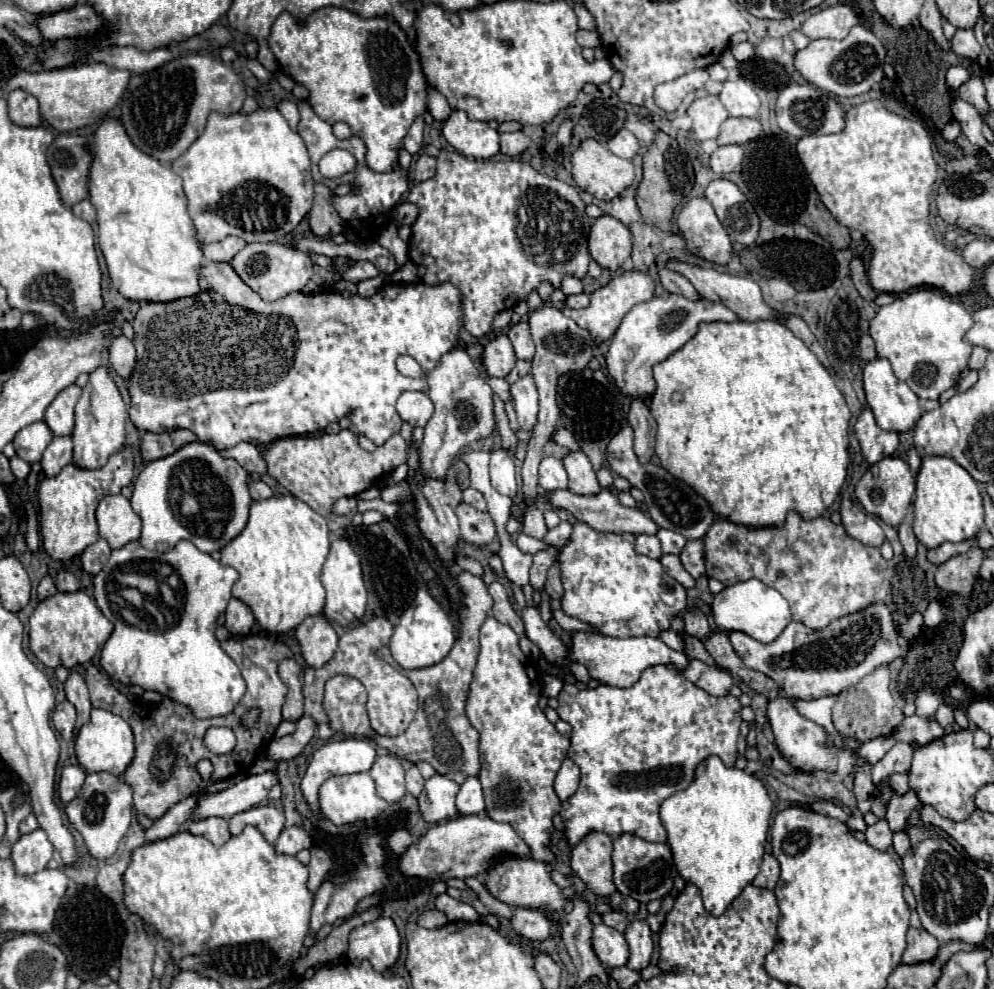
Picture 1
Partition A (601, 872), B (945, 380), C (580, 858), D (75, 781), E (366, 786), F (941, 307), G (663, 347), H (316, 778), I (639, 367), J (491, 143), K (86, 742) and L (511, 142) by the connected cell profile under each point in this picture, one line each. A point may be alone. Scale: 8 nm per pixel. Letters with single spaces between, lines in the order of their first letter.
A C
B F
D
E
G I
H
J
K
L

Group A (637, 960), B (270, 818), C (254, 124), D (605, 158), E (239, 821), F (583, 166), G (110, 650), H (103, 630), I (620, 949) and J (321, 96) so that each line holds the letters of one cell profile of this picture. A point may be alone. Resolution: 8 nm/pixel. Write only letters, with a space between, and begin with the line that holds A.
A
B E
C
D F
G
H
I
J

